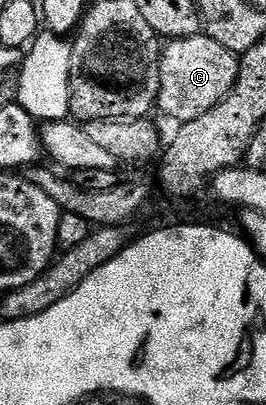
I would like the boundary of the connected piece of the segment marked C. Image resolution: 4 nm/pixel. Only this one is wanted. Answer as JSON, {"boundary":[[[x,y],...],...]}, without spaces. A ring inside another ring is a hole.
{"boundary":[[[204,33],[190,35],[186,39],[171,39],[165,44],[162,51],[162,60],[156,63],[156,107],[162,110],[170,119],[175,119],[175,124],[181,125],[200,117],[200,113],[208,113],[208,109],[215,107],[221,99],[234,87],[238,76],[236,57],[224,45],[212,41]]]}

